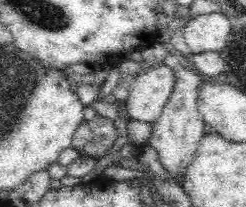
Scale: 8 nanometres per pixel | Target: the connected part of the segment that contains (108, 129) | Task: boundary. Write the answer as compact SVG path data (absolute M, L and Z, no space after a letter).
M96 113L91 121L87 121L90 130L93 132L92 140L80 151L89 158L98 160L108 154L108 150L113 147L117 139L117 127L114 121L107 119Z

